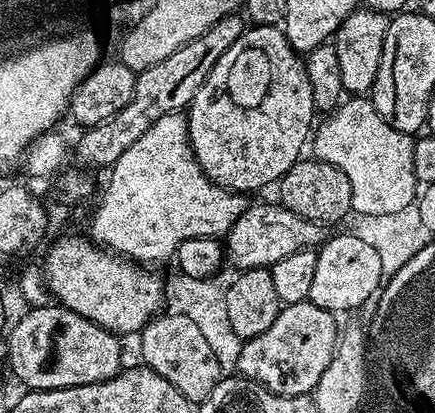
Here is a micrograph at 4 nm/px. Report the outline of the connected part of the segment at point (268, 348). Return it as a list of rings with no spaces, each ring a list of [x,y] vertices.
[[[308,300],[284,306],[275,323],[271,323],[271,327],[263,331],[263,335],[250,337],[242,344],[245,346],[237,357],[236,372],[242,377],[249,378],[250,381],[258,381],[263,387],[279,395],[303,397],[312,394],[313,388],[319,383],[319,375],[327,371],[331,359],[337,354],[339,340],[337,321],[338,318],[334,314],[328,313],[323,307],[315,307]]]

